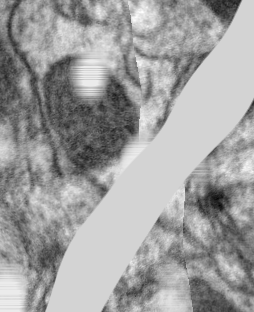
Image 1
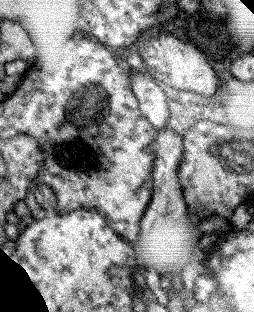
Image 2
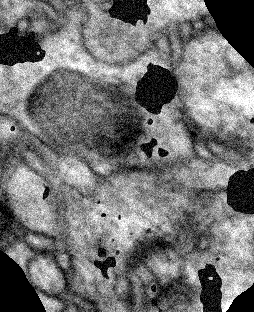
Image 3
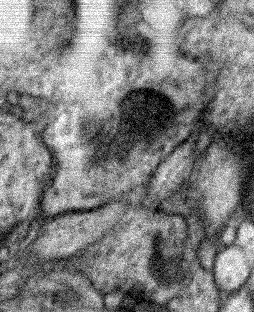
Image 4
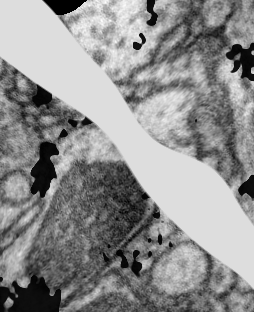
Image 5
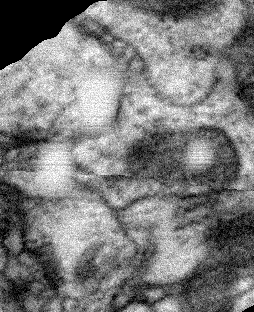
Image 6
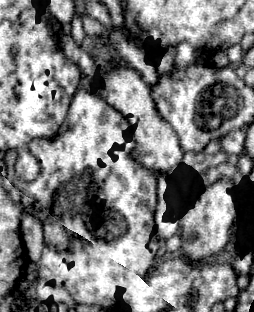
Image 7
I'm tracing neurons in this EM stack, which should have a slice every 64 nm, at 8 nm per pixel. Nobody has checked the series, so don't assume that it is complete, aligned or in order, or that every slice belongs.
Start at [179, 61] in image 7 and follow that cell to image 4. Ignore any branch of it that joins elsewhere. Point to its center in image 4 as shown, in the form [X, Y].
[112, 302]

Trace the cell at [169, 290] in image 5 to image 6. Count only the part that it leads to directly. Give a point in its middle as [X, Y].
[177, 254]

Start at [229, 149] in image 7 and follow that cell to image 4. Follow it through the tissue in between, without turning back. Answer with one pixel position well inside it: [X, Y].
[206, 252]

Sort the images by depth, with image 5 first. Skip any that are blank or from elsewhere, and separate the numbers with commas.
5, 1, 3, 6, 4, 2, 7

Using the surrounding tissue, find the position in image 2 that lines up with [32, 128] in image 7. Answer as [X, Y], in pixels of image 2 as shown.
[68, 227]

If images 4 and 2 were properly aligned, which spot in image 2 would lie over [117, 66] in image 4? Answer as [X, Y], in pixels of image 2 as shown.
[35, 109]

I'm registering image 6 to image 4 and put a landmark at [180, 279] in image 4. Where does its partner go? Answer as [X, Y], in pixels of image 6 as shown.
[90, 290]

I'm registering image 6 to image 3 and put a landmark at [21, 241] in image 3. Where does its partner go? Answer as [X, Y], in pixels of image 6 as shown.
[166, 299]

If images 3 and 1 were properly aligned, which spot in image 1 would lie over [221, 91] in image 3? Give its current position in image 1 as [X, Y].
[247, 153]

